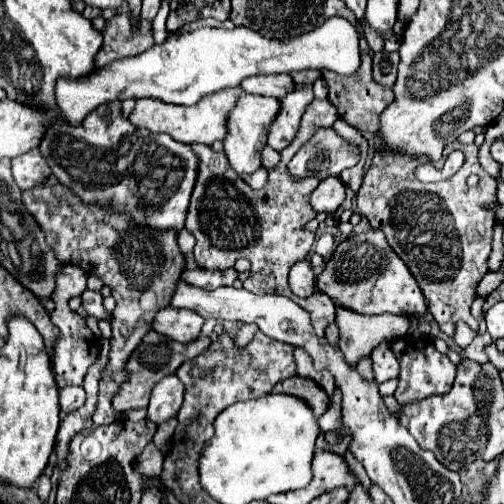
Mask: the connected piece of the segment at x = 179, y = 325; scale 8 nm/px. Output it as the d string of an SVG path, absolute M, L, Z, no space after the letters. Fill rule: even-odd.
M163 308L155 314L155 320L151 322L153 330L175 340L181 344L193 342L203 326L203 318L191 310L177 310L177 308Z

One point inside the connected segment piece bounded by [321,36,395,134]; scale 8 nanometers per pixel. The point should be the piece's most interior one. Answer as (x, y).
(359, 100)

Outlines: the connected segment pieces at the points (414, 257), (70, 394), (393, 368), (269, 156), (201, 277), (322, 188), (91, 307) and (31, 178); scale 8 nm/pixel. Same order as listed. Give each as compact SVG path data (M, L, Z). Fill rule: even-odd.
M451 142L445 146L438 164L431 163L442 167L453 150L461 150L465 154L465 162L459 172L445 182L423 184L415 178L413 170L419 164L431 161L425 156L389 152L383 144L373 156L357 194L357 210L373 228L385 232L389 246L407 264L429 302L429 314L445 334L453 334L457 320L465 320L471 328L479 328L469 306L475 300L477 284L489 272L487 260L491 254L495 222L489 208L497 202L497 180L481 168L475 144Z
M73 384L63 386L59 392L59 398L61 398L61 410L65 410L65 412L75 412L77 408L81 408L85 404L83 388L73 386Z
M389 342L379 344L371 352L371 358L373 358L373 372L375 372L375 382L377 384L393 380L393 378L399 376L399 362L397 362L395 354L391 352Z
M265 146L263 152L261 152L261 166L267 168L267 170L271 170L273 166L277 166L277 162L279 162L279 152L275 152L273 148Z
M233 268L229 270L185 270L181 274L183 280L187 280L187 284L197 286L197 288L207 288L207 290L215 290L219 286L231 286L237 280L237 272Z
M337 176L323 180L311 194L311 206L315 208L315 212L331 214L341 206L343 200L345 200L345 184Z
M85 290L81 294L81 298L83 298L83 308L87 310L89 316L95 316L97 320L111 320L111 312L107 312L103 308L103 296L101 296L99 290L97 292Z
M39 148L13 158L13 178L21 190L33 188L37 182L41 182L49 174L51 170L47 166L47 160L43 160Z

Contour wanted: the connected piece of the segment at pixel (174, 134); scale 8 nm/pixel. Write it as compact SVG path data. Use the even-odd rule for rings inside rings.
M241 86L237 88L229 88L223 92L215 92L211 96L203 96L203 100L199 100L199 104L193 106L175 106L175 104L163 104L159 100L137 100L133 112L129 114L129 120L133 126L137 128L147 128L149 132L163 132L169 134L173 140L183 142L183 144L193 144L193 142L201 142L201 144L213 144L215 140L223 140L227 134L227 112L235 106L237 96L241 94Z

